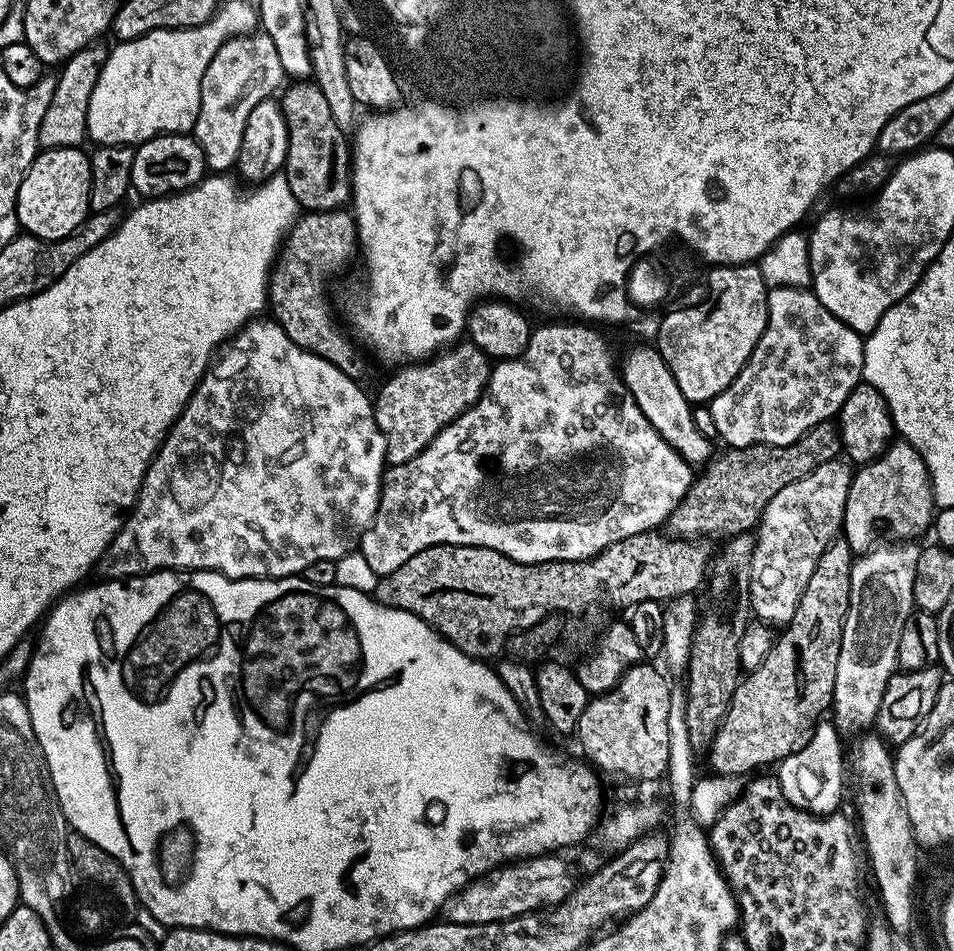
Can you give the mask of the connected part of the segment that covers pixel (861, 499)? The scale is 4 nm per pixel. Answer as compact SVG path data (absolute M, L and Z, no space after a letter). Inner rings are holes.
M893 442L877 460L855 469L842 525L843 539L850 542L853 553L870 552L881 542L915 541L933 524L932 479L913 444Z

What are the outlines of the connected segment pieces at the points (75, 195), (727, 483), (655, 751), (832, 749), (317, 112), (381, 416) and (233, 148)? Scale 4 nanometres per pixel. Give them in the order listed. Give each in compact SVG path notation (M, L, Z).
M46 148L33 159L31 166L25 171L22 182L18 186L16 199L16 222L27 235L36 236L39 240L61 240L88 219L90 215L90 156L87 151L74 148Z
M825 422L806 430L794 442L786 446L774 446L773 444L754 444L746 448L729 447L729 452L713 455L706 464L703 465L704 473L697 475L692 481L690 490L678 502L678 506L667 518L666 532L669 537L678 540L699 541L700 536L720 536L719 538L731 538L741 534L748 534L759 525L760 514L782 490L782 486L790 486L790 482L798 482L798 478L806 478L810 470L818 470L822 462L830 462L841 455L840 430L835 423Z
M641 662L626 670L624 677L610 691L593 695L575 730L575 735L580 736L580 744L584 747L583 755L587 763L601 773L609 772L612 776L625 776L628 780L656 780L659 776L661 779L667 773L670 758L668 721L672 688L673 685L654 665Z
M817 723L808 741L778 765L778 783L782 794L795 808L813 812L815 816L830 816L839 809L836 807L844 792L844 772L846 776L846 748L844 752L840 745L841 733L835 723L824 723Z
M292 82L279 97L280 109L286 118L288 149L282 174L294 194L297 205L308 212L343 209L352 194L350 146L346 135L338 130L329 103L314 82Z
M457 342L427 362L400 366L374 396L376 426L386 438L389 465L410 462L439 432L452 424L468 408L479 402L492 373L489 356L477 344Z
M265 34L233 36L210 58L210 66L202 74L202 98L194 135L202 146L205 165L213 173L227 173L235 165L250 110L269 99L285 76L277 47Z

